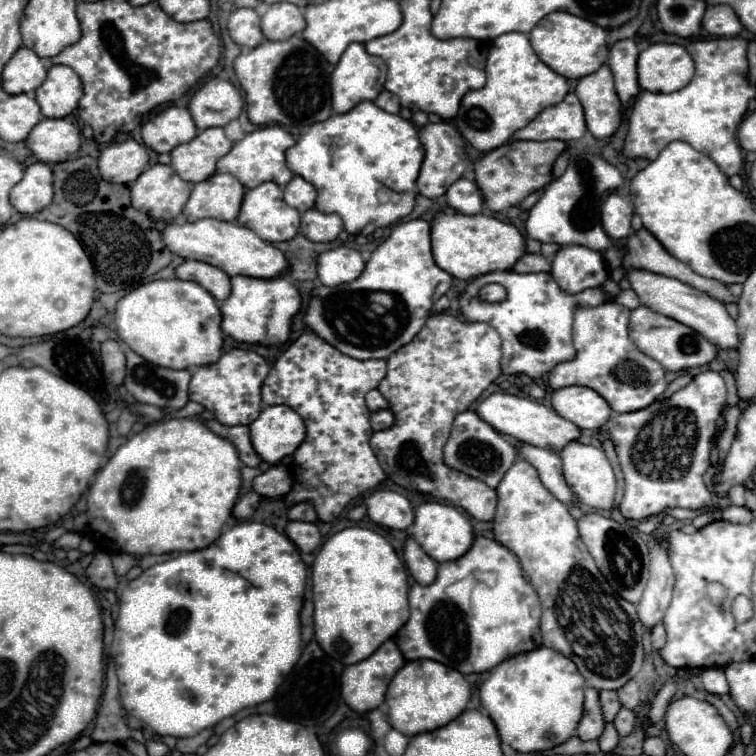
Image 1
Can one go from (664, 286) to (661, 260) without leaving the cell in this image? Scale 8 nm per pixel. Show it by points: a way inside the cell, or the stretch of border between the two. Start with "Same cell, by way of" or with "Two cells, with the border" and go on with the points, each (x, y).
Two cells, with the border (627, 278), (627, 274), (631, 271), (657, 273), (657, 276), (677, 279), (694, 289), (707, 293), (710, 297), (714, 297), (714, 299), (718, 299)

